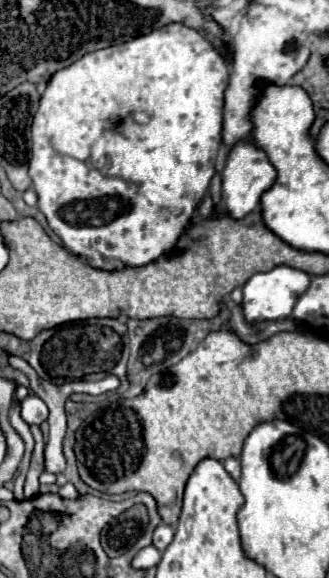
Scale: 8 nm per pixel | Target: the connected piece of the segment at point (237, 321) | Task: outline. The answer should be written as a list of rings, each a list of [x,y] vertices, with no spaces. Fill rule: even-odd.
[[[233,304],[233,316],[229,320],[229,326],[231,330],[245,342],[245,344],[259,344],[271,336],[275,336],[277,332],[283,332],[283,330],[301,330],[301,324],[295,326],[293,320],[285,320],[285,322],[265,322],[265,326],[249,326],[249,322],[245,322],[243,318],[243,312],[237,304]]]

